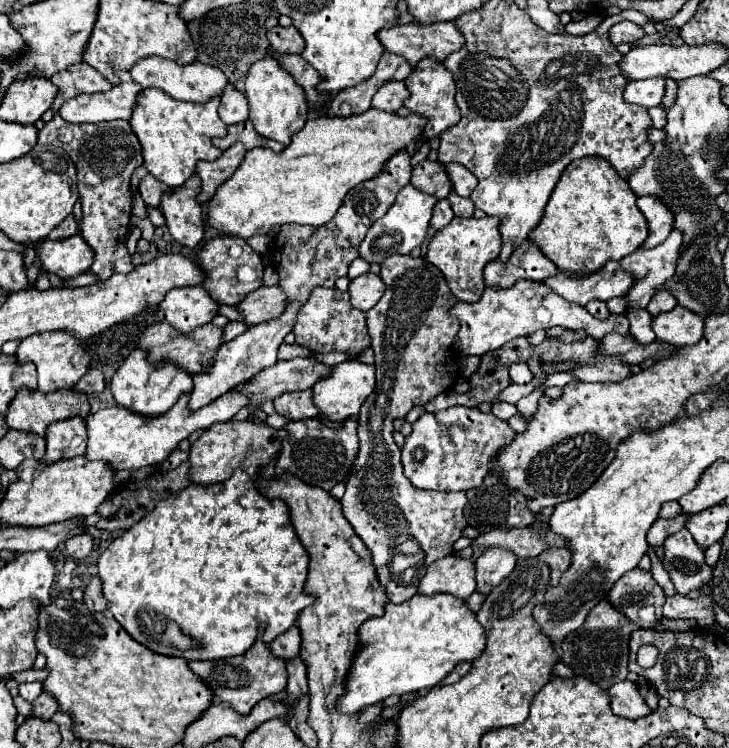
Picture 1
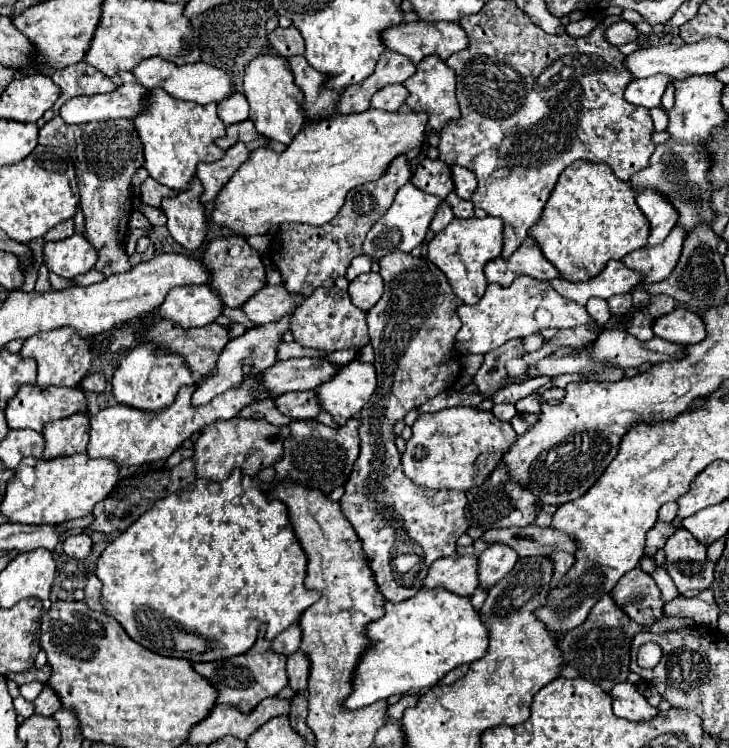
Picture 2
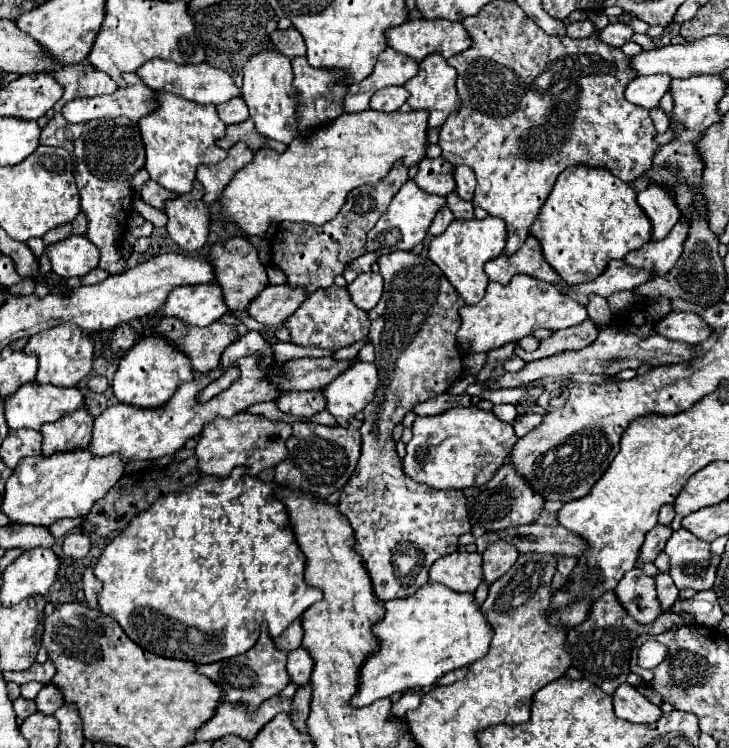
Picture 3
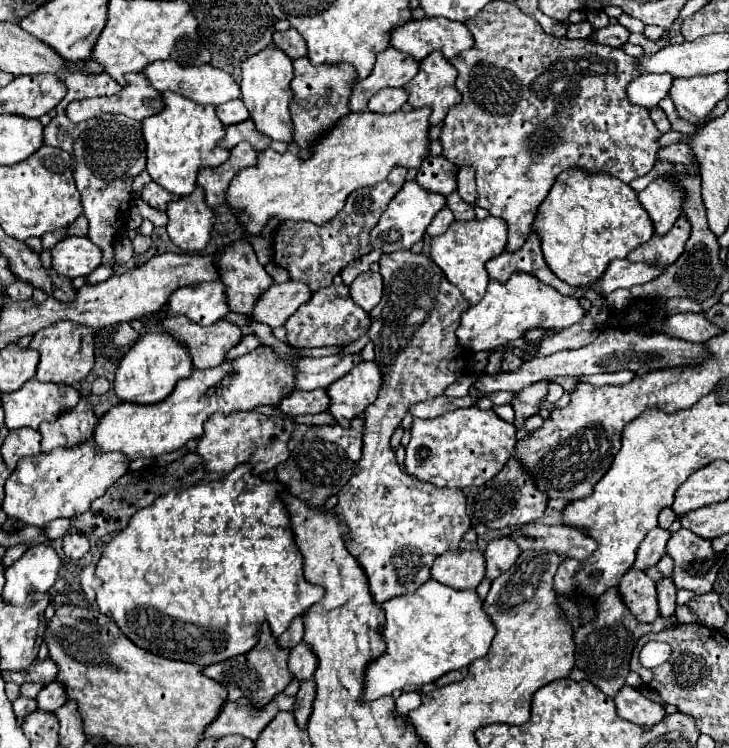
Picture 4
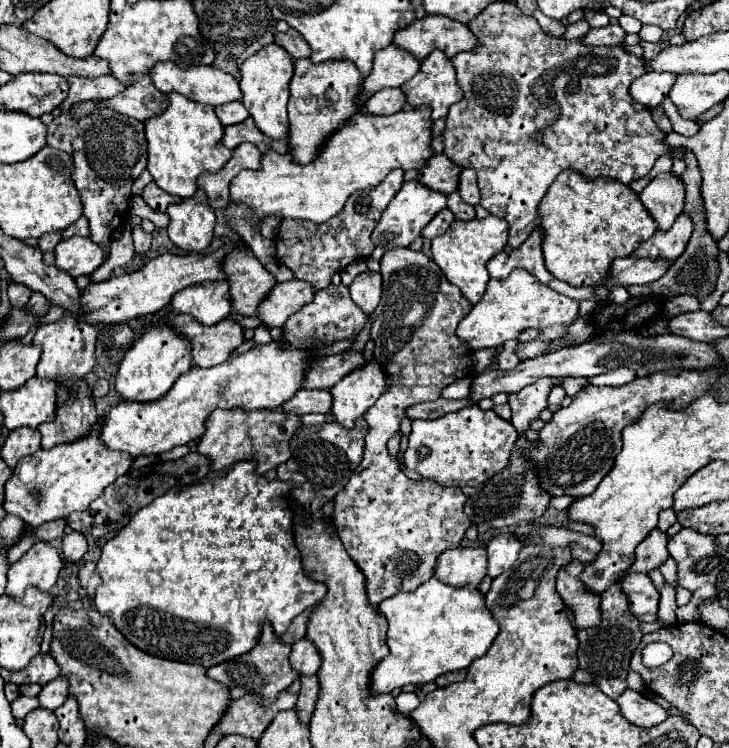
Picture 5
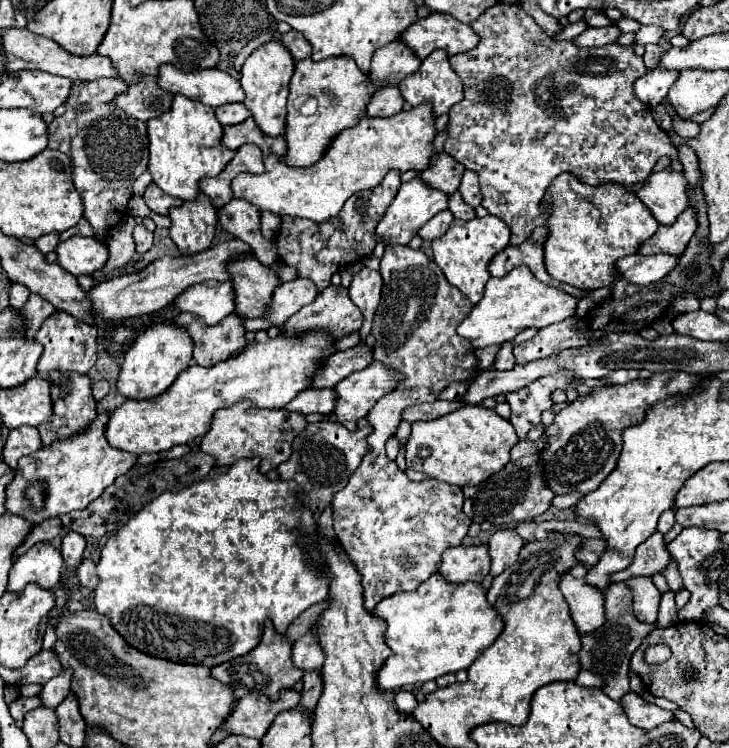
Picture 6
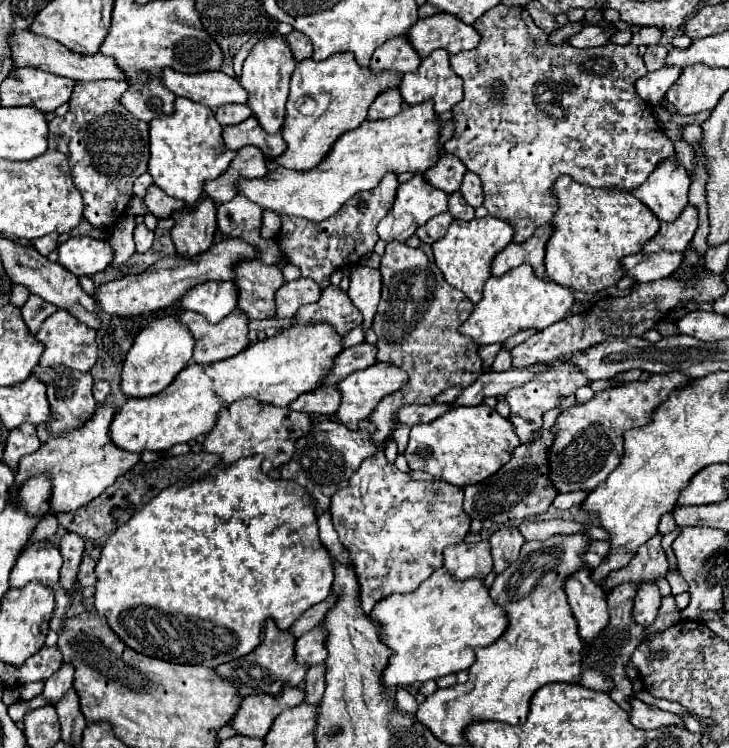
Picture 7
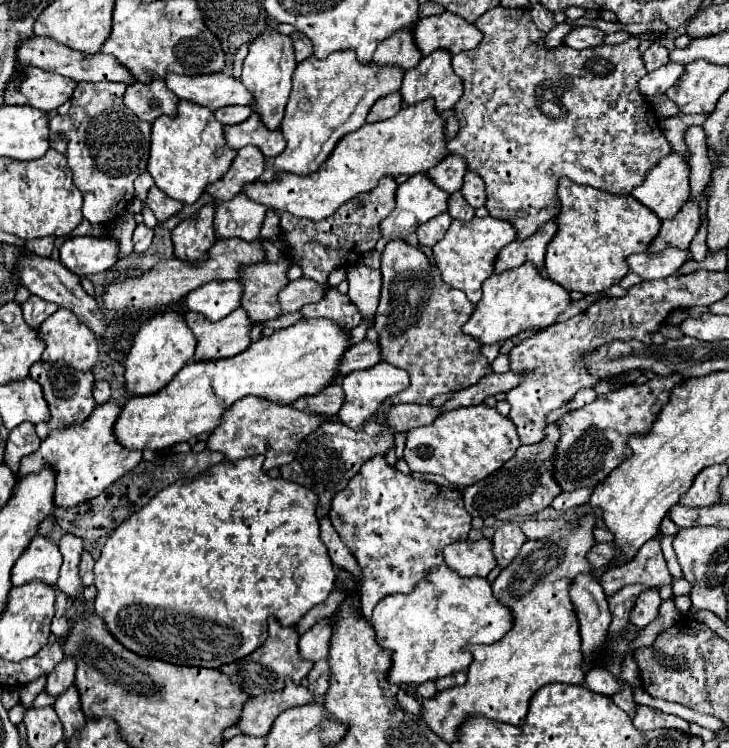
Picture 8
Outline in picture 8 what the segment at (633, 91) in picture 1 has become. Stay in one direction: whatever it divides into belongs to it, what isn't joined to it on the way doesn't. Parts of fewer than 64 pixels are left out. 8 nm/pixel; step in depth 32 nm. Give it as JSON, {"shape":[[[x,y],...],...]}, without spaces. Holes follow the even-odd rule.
{"shape":[[[664,64],[660,68],[656,68],[654,72],[648,72],[640,82],[640,94],[648,100],[652,100],[656,94],[666,92],[670,86],[674,86],[678,82],[678,78],[684,74],[684,64]]]}

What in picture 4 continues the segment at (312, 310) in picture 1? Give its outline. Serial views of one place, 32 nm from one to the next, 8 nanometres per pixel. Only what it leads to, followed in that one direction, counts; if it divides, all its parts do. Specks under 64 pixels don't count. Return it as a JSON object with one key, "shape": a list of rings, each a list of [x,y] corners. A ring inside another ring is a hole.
{"shape":[[[328,286],[312,294],[310,302],[302,304],[298,312],[286,320],[286,342],[296,348],[316,348],[316,346],[334,346],[334,344],[350,344],[358,340],[362,332],[366,332],[370,326],[368,314],[354,304],[354,300],[348,294],[348,286]]]}

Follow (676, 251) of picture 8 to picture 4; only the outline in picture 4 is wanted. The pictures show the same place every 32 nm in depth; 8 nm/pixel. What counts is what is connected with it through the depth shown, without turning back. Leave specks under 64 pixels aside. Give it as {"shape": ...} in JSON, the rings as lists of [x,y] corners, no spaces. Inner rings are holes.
{"shape":[[[628,258],[624,260],[614,260],[606,274],[590,284],[590,288],[602,292],[602,294],[610,294],[616,288],[630,288],[636,284],[646,284],[650,280],[656,280],[664,270],[656,264],[632,264]]]}

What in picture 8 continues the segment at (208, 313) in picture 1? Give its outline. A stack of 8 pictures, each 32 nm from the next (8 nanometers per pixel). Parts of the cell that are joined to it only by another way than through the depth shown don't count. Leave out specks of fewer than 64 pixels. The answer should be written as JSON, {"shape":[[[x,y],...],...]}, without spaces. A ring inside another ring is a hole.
{"shape":[[[240,280],[236,282],[208,282],[186,296],[188,310],[204,314],[216,322],[240,306]]]}

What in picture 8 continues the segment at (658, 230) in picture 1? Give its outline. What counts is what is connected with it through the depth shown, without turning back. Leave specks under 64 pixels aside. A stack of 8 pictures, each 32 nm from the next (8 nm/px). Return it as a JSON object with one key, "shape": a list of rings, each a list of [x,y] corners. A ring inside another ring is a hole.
{"shape":[[[670,152],[648,170],[644,184],[632,190],[632,196],[648,206],[660,220],[672,218],[680,204],[690,198],[690,166],[684,154]]]}

